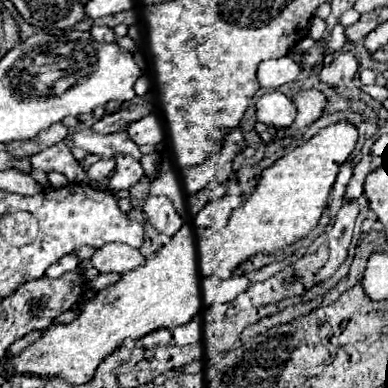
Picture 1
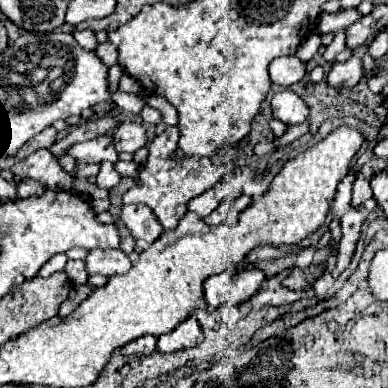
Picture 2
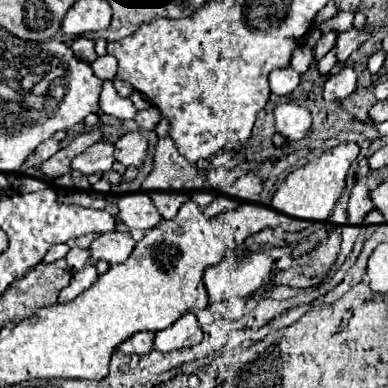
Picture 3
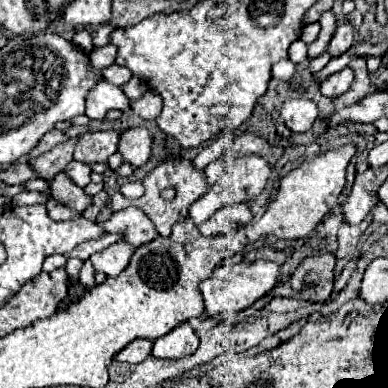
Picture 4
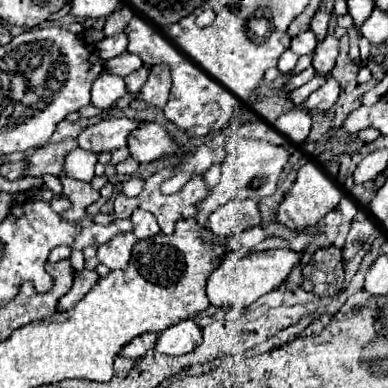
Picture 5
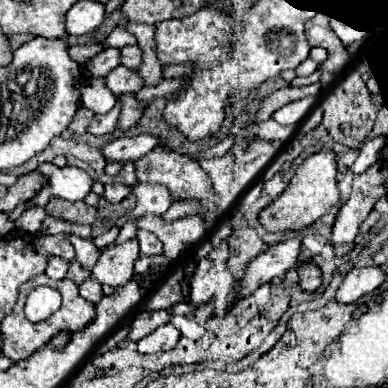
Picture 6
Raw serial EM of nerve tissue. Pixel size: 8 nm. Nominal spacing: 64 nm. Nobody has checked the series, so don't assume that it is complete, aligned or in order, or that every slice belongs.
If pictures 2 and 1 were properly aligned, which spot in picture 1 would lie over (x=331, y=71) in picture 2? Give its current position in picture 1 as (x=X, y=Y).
(x=322, y=73)

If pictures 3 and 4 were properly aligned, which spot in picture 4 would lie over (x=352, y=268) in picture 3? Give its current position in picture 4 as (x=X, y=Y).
(x=351, y=278)

